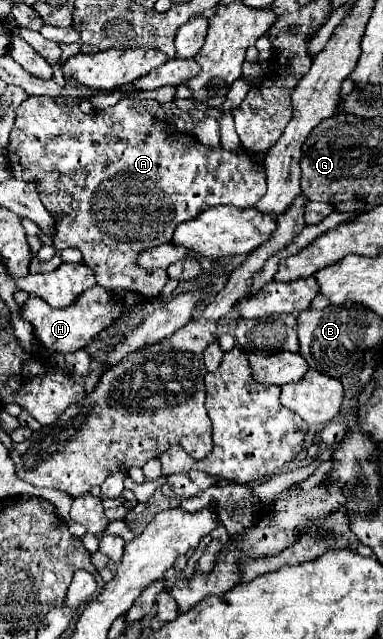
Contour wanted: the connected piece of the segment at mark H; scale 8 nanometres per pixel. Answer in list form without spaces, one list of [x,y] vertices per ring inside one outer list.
[[[94,285],[64,309],[54,309],[40,297],[30,297],[26,305],[22,305],[20,315],[34,327],[34,337],[42,347],[56,353],[70,353],[76,349],[84,349],[92,339],[98,337],[100,331],[104,331],[116,317],[120,317],[122,305],[114,301],[114,295],[110,291]]]

